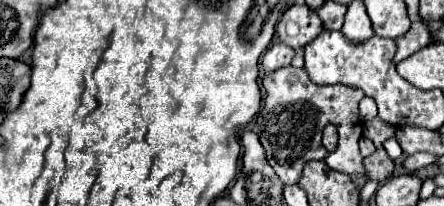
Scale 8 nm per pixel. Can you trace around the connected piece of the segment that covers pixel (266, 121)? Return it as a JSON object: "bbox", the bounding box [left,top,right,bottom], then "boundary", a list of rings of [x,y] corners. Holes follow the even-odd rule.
{"bbox":[255,68,367,188],"boundary":[[[281,68],[267,74],[263,80],[265,106],[255,116],[255,132],[265,148],[267,162],[273,166],[275,174],[283,184],[297,184],[301,170],[309,160],[327,160],[333,170],[347,174],[359,188],[365,186],[367,174],[363,166],[363,156],[359,152],[359,138],[363,136],[363,126],[359,118],[359,100],[363,98],[361,88],[351,88],[345,84],[319,86],[313,84],[305,68]],[[333,122],[339,132],[339,146],[335,152],[327,154],[321,146],[321,130],[325,124]]]}

